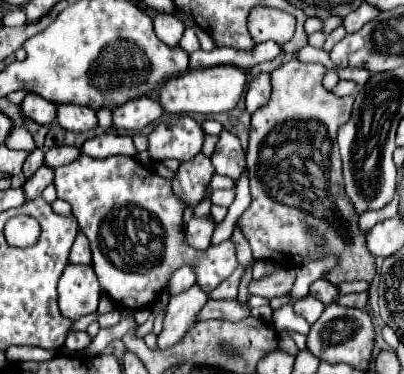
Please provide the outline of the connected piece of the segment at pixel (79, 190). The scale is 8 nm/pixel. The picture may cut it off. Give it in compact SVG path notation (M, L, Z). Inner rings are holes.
M80 155L70 165L64 165L56 169L56 191L58 197L70 203L72 215L78 219L80 231L88 237L90 249L92 249L92 263L94 271L100 279L102 289L116 301L118 307L138 311L148 303L154 303L166 281L172 277L172 273L182 265L194 265L198 275L198 285L210 293L216 289L224 279L228 279L234 269L238 267L238 259L234 253L234 243L228 239L220 245L208 247L206 251L194 251L188 249L186 236L183 230L184 205L176 201L176 195L172 193L170 181L156 175L154 171L142 167L136 159L126 155L112 155L106 159L94 159L88 155Z

